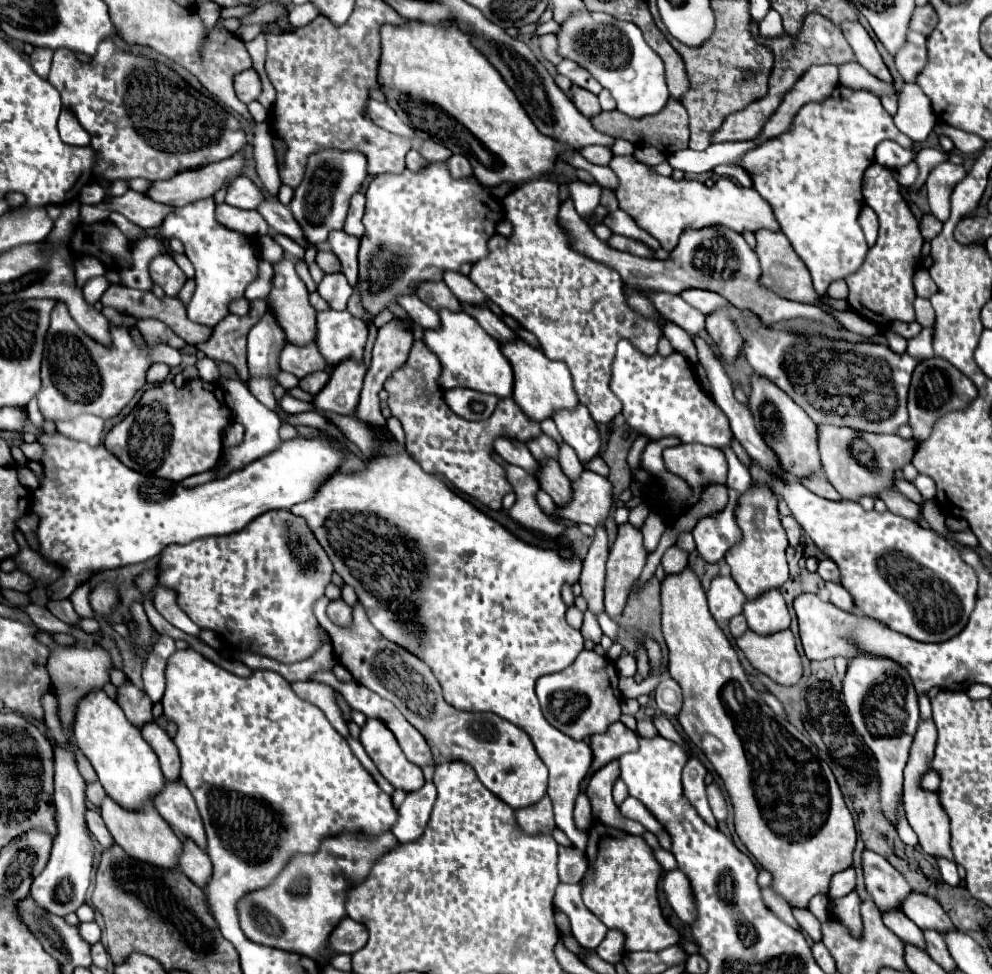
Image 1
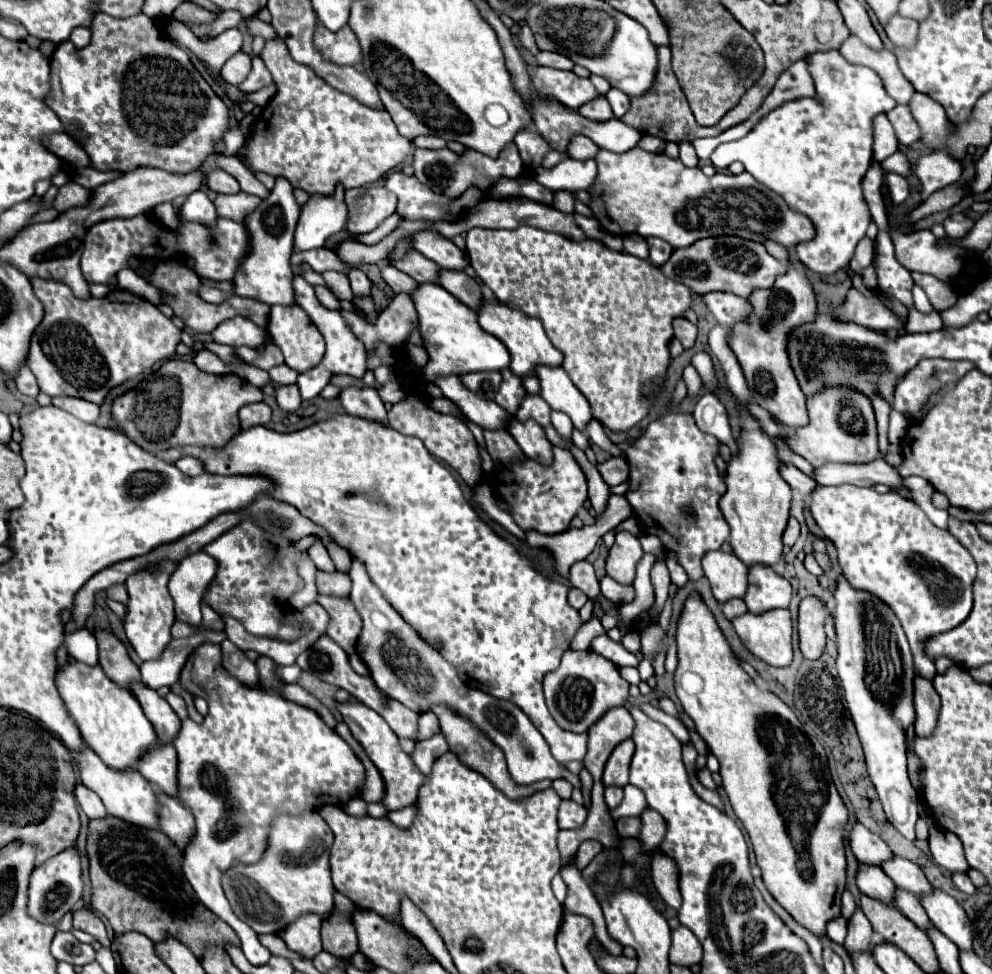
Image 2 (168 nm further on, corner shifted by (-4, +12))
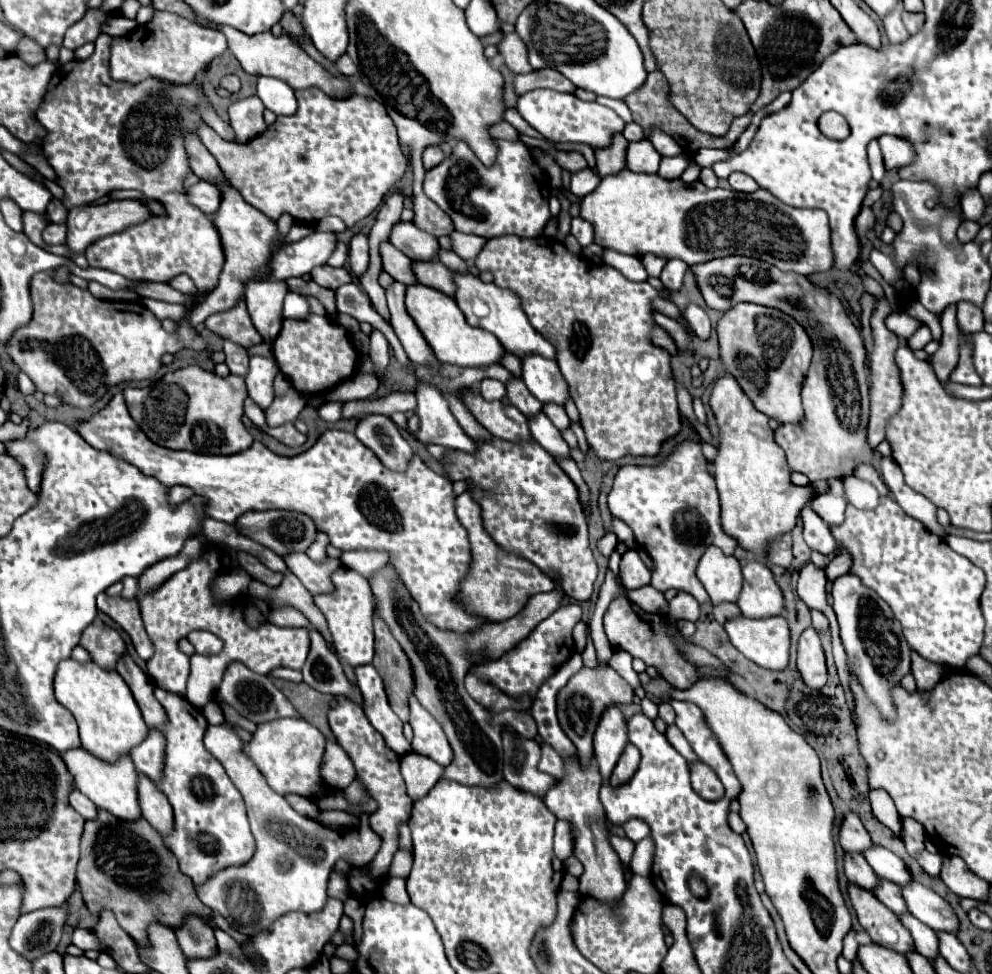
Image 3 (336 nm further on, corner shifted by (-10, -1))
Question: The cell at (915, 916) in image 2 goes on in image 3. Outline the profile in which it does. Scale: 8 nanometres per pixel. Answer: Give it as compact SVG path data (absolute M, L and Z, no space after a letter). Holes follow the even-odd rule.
M880 879L874 895L888 907L892 909L896 915L902 915L902 913L908 913L908 907L904 903L904 897L900 895L900 887L896 883L890 883L890 881L884 881Z

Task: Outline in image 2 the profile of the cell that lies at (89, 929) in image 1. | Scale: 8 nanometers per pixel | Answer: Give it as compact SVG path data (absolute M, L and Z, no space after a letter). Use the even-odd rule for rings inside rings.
M82 908L82 910L76 910L74 912L74 928L92 934L106 948L111 946L111 940L108 938L108 932L106 926L104 926L104 922L92 910L88 910L88 908Z

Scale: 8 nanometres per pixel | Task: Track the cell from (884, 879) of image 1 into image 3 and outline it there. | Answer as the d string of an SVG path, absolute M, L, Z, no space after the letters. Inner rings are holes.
M848 813L844 823L842 823L840 845L846 853L864 853L864 851L868 851L868 847L874 847L862 821L852 813Z

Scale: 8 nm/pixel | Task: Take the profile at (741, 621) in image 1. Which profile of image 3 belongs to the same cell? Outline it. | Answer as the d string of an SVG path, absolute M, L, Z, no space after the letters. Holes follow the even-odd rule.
M722 603L722 605L714 607L714 617L716 617L718 623L724 625L728 619L740 617L740 609L736 607L736 603Z

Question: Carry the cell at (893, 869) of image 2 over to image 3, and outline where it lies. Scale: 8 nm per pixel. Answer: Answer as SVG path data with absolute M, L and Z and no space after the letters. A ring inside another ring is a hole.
M876 845L876 847L868 849L864 853L864 857L872 865L872 869L876 871L876 875L880 879L888 879L888 881L892 881L892 883L896 883L900 887L904 887L906 883L912 881L912 875L908 871L906 863L902 863L900 857L896 857L892 851Z

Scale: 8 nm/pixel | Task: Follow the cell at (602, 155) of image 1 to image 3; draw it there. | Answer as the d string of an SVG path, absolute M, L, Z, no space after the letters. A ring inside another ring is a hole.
M558 151L556 153L556 161L558 161L558 165L562 169L566 169L570 173L576 173L576 171L582 171L582 169L588 167L584 155L578 153L578 151Z

